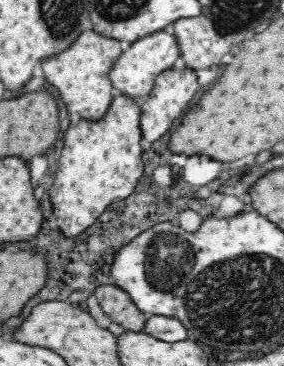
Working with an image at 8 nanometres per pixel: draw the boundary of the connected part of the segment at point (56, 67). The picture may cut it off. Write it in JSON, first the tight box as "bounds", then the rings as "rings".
{"bounds":[41,29,121,121],"rings":[[[87,29],[67,49],[43,57],[41,62],[44,77],[57,87],[70,113],[77,111],[82,117],[97,121],[107,111],[111,99],[117,93],[110,80],[110,71],[121,53],[119,39],[107,37],[95,29]]]}

